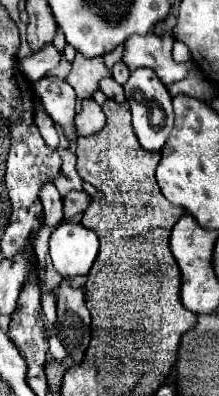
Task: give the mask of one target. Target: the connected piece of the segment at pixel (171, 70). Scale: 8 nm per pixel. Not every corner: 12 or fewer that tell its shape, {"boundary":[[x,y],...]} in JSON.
{"boundary":[[135,34],[125,42],[129,70],[155,70],[169,86],[192,62],[173,62],[171,34]]}

